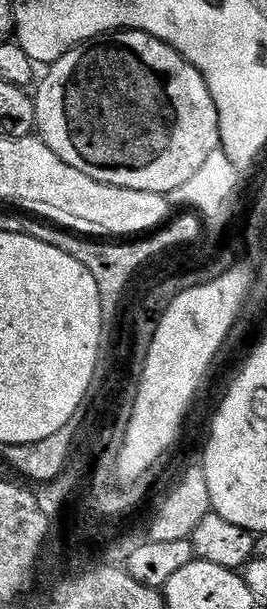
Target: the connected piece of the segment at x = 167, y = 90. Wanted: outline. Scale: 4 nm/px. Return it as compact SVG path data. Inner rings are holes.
M116 30L68 51L47 70L50 71L47 72L46 79L42 83L41 81L37 83L38 94L33 95L37 137L41 138L44 144L48 144L48 148L52 148L52 152L56 152L56 156L60 156L64 164L72 164L72 168L84 172L84 176L92 176L92 180L112 184L116 188L128 188L136 192L156 192L168 196L173 190L180 188L180 184L188 184L188 180L192 180L192 176L200 172L204 160L208 160L208 156L212 156L212 152L221 147L222 137L218 127L216 104L212 100L212 92L204 76L189 60L180 56L180 52L176 52L167 42L161 42L156 36L139 30Z

